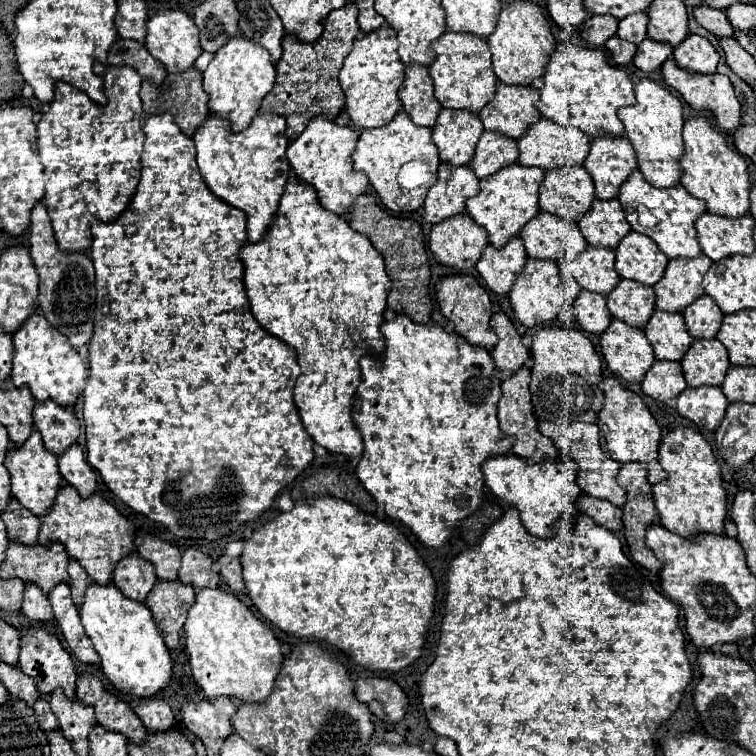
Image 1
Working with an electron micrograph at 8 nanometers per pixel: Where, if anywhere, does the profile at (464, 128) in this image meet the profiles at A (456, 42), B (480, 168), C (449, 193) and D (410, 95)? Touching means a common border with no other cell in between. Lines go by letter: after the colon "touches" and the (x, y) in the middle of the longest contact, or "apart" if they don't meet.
A: touches (461, 108)
B: touches (475, 146)
C: touches (454, 164)
D: touches (436, 118)

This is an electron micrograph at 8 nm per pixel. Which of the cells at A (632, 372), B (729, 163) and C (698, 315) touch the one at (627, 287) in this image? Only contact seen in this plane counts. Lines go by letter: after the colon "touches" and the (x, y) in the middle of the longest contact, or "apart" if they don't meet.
A: touches (626, 322)
B: apart
C: apart

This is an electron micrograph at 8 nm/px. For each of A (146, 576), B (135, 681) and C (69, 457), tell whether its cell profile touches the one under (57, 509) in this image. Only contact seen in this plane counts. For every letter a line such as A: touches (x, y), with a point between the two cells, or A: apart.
A: touches (118, 562)
B: touches (100, 582)
C: touches (78, 492)

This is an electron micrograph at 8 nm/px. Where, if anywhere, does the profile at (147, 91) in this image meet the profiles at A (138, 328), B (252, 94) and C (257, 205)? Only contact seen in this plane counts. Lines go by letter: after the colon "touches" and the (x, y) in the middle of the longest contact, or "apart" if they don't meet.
A: touches (173, 120)
B: touches (205, 92)
C: touches (200, 124)

